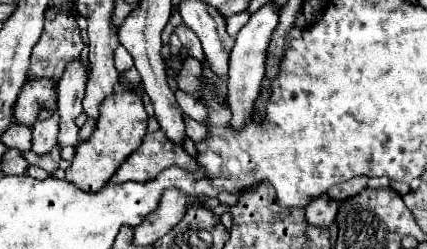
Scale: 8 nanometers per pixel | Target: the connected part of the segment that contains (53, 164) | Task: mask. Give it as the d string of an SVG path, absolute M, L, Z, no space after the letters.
M57 146L53 152L49 152L49 154L43 154L43 156L39 156L39 154L35 154L35 152L25 152L25 158L29 160L29 164L37 164L37 166L41 166L41 168L45 168L49 174L53 172L53 170L57 170L59 168L59 162L61 162L61 156L59 156L59 152L61 152L61 148Z

